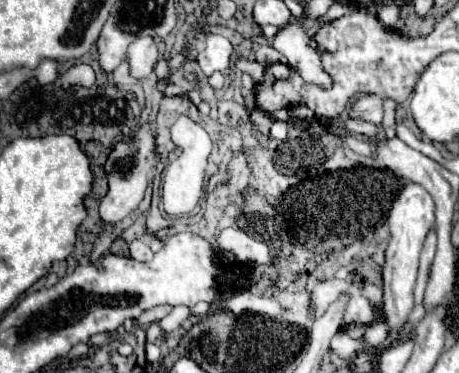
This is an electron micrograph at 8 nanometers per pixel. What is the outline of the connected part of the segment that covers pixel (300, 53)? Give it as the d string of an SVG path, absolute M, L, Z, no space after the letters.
M293 21L287 27L283 27L275 35L273 47L289 59L289 67L293 67L303 77L305 83L331 89L333 79L323 69L321 57L317 55L317 51L309 47L309 35L303 29L303 21Z

